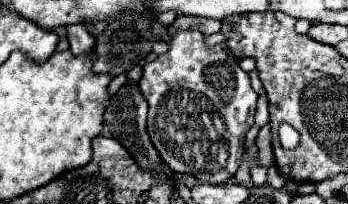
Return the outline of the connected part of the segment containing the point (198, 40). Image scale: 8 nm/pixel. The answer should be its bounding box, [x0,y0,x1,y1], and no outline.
[140,29,258,183]

